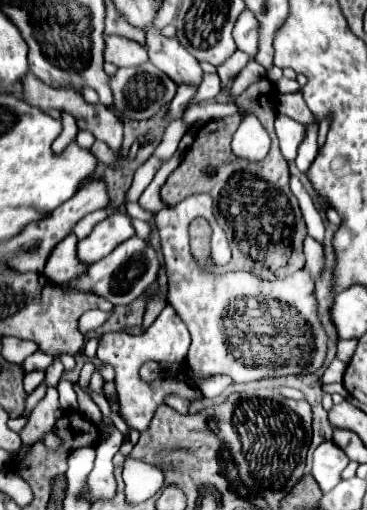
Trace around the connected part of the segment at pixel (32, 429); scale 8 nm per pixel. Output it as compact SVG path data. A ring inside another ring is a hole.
M48 387L46 397L32 409L28 425L20 431L22 443L34 443L38 441L38 435L50 431L54 423L62 417L59 394L56 387Z

